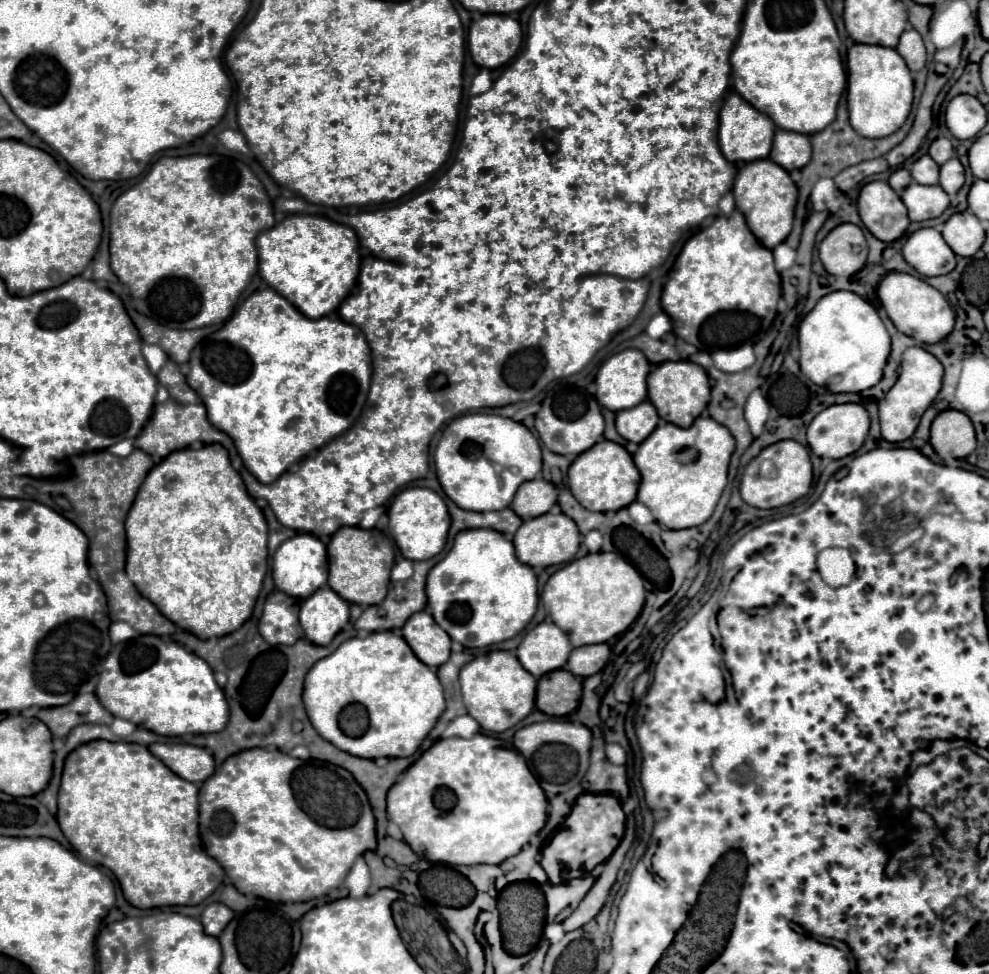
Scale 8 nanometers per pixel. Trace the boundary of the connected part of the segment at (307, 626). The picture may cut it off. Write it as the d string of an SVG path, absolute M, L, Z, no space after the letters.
M324 586L302 602L300 624L312 644L328 646L332 638L348 624L348 602L344 602L332 588Z

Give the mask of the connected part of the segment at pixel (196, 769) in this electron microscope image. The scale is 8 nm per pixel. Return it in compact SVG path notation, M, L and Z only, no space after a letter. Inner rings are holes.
M150 744L148 750L188 782L204 782L214 774L214 758L206 748L192 744Z

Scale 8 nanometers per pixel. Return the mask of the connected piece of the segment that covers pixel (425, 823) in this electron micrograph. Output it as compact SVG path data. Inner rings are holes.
M476 734L474 738L444 738L432 744L388 790L386 812L388 818L387 834L402 839L410 848L432 862L444 864L500 864L510 856L516 856L528 840L538 834L546 822L548 800L540 784L528 770L524 756L514 748L500 744L490 744L492 736ZM436 788L450 788L456 802L450 810L440 810L434 804Z

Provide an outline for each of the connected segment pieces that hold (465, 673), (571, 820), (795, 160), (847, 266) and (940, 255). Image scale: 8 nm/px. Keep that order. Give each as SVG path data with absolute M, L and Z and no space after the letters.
M494 650L474 658L460 670L460 688L468 714L482 726L484 732L506 732L534 710L536 678L520 666L520 660L506 650Z
M580 794L564 822L550 844L542 852L542 868L548 874L552 884L562 884L582 874L594 870L594 866L602 864L610 858L610 854L620 844L626 830L626 814L620 806L620 800L612 794Z
M778 130L774 136L774 146L770 160L774 160L784 170L792 172L804 168L810 162L810 140L804 134Z
M840 224L822 240L818 252L830 274L852 276L862 270L868 256L868 244L858 226Z
M936 228L916 230L902 248L904 260L922 276L942 276L956 268L956 254Z

